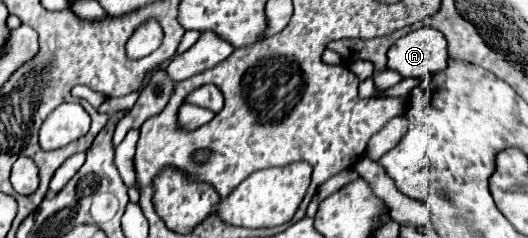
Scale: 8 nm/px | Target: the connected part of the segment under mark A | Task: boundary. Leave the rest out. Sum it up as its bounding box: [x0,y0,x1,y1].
[386,25,448,79]

